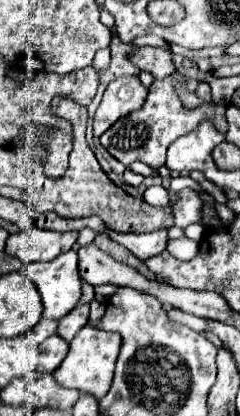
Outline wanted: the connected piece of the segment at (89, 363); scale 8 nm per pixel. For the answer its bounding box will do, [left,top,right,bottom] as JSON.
[54,326,120,400]

